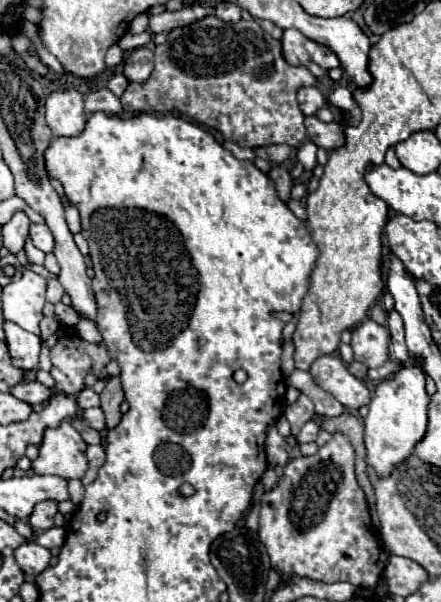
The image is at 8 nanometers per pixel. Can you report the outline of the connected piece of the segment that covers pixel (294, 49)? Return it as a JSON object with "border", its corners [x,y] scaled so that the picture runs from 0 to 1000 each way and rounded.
{"border":[[[651,48],[637,61],[642,71],[642,91],[655,108],[696,108],[701,105],[701,88],[687,78],[692,61],[673,48]]]}

